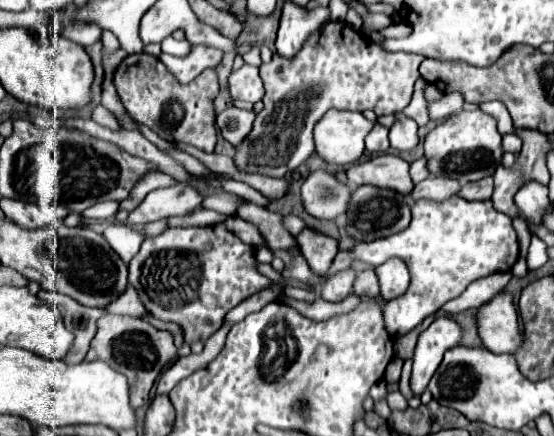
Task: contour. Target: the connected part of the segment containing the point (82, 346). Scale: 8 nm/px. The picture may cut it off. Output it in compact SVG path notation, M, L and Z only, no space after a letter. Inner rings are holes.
M39 290L37 296L41 300L45 300L49 306L53 306L57 312L61 312L65 326L75 334L73 352L69 352L65 362L69 362L69 364L83 362L83 358L89 350L89 344L97 332L97 320L101 316L105 316L107 310L105 308L87 308L69 296L61 296L61 294L47 292L47 290Z

